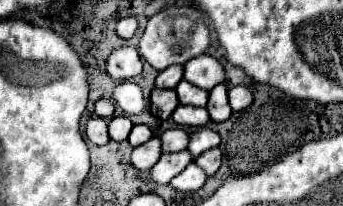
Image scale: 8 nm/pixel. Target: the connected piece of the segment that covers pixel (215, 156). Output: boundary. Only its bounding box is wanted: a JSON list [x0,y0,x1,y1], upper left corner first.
[195,148,221,176]

